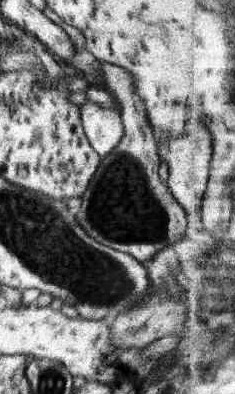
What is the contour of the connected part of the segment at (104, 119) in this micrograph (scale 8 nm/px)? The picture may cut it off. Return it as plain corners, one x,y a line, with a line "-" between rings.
88,101
79,106
83,130
103,159
118,145
123,136
123,123
118,108
102,107

